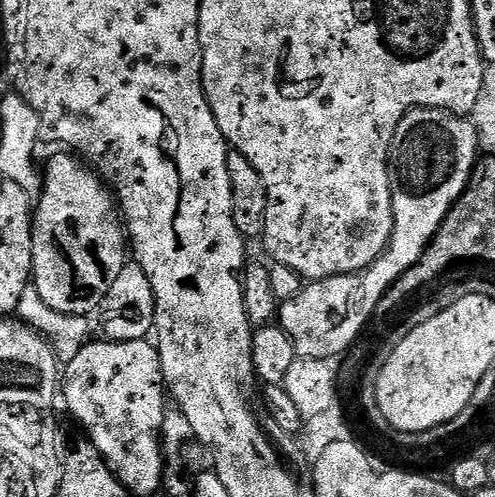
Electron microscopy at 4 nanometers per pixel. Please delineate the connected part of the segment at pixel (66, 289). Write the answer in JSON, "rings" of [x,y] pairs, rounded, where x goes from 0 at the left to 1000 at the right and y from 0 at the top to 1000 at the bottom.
{"rings":[[[123,304],[89,346],[89,388],[65,435],[65,567],[97,618],[139,636],[182,636],[206,616],[261,521],[261,485],[240,421],[206,358],[145,310]]]}

